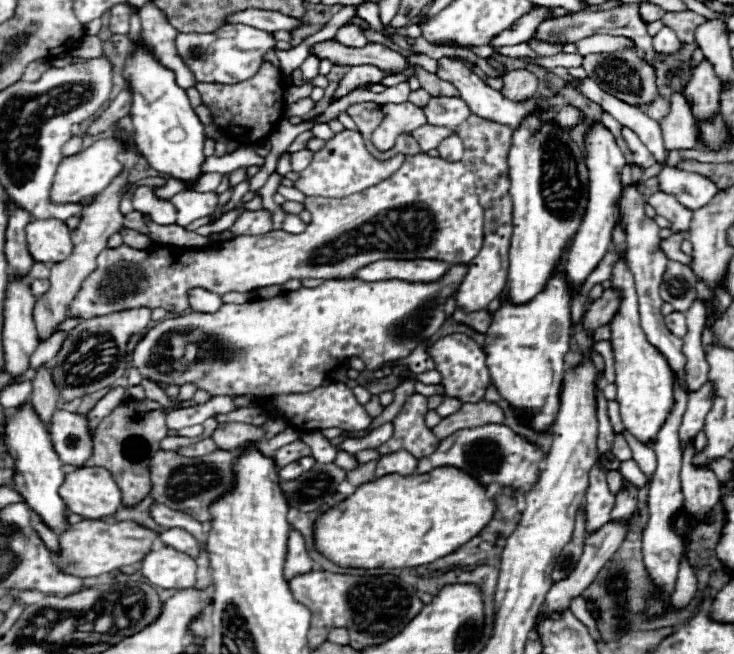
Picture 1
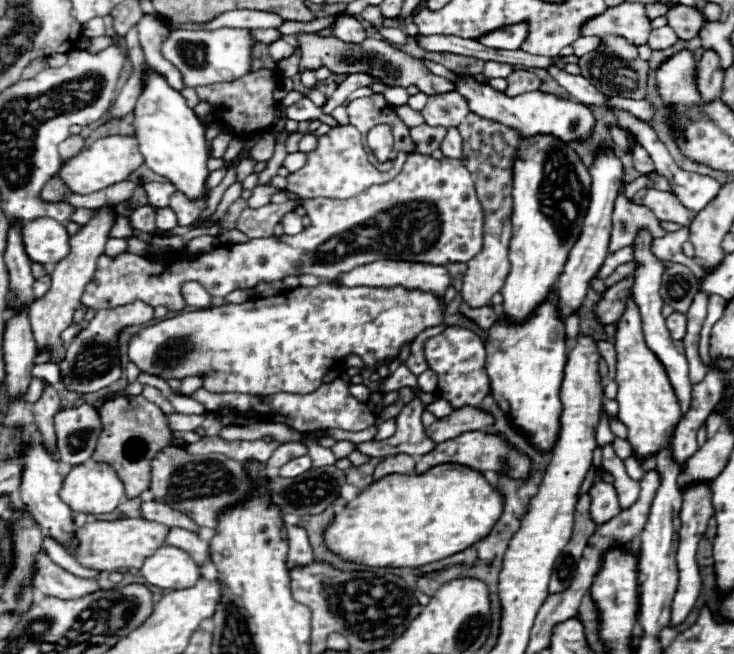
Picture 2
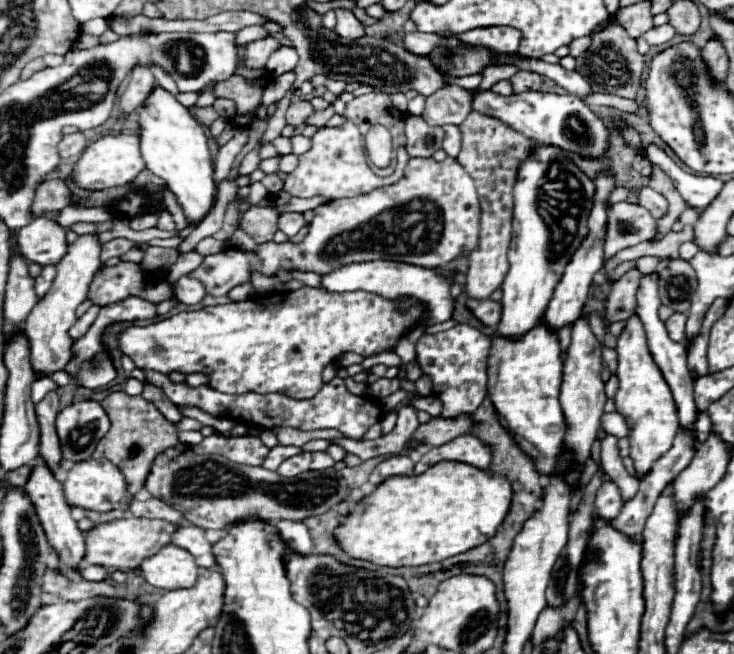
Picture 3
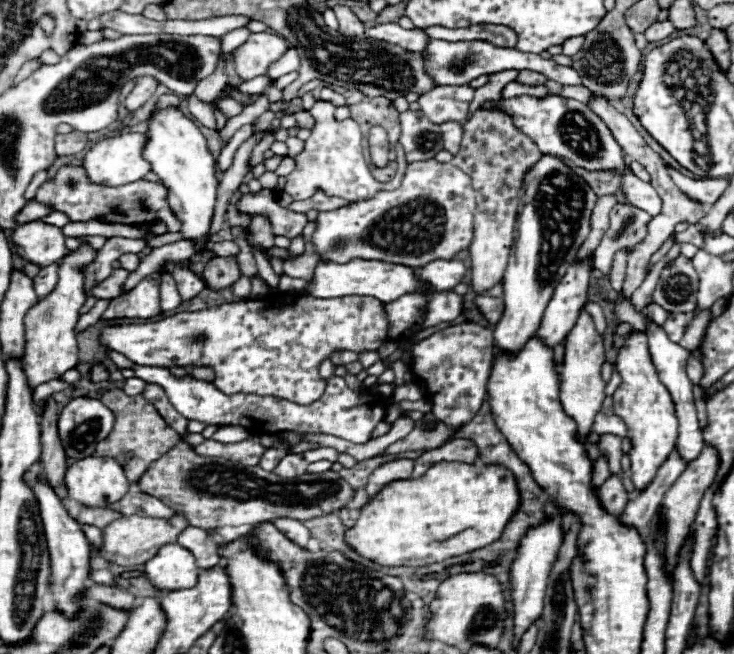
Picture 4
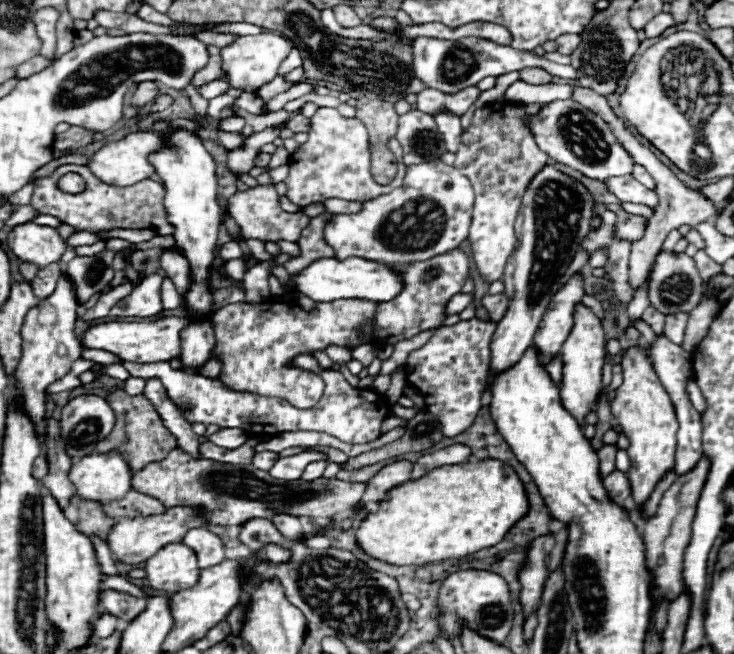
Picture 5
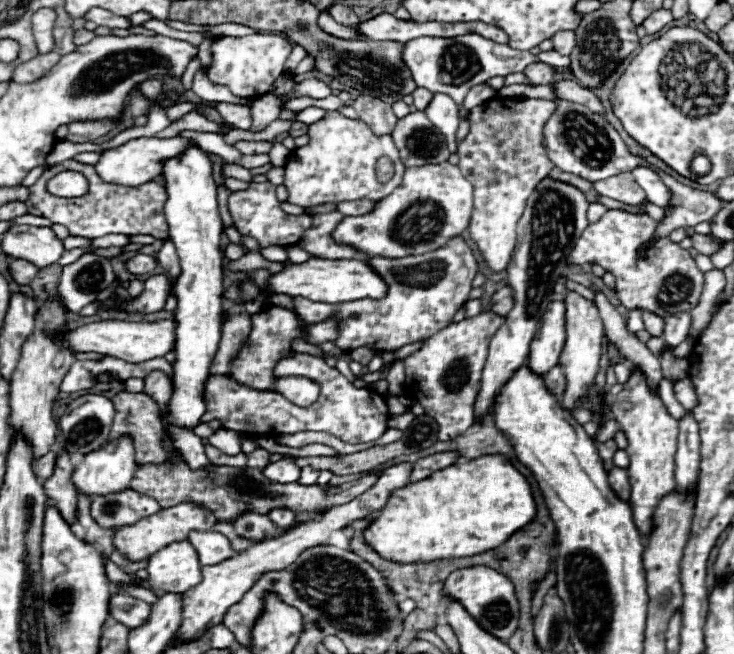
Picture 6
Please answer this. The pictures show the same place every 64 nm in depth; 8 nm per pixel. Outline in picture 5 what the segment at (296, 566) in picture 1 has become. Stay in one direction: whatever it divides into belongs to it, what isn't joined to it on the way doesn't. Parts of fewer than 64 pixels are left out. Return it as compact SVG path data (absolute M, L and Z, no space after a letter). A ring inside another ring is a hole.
M278 514L278 516L272 516L272 522L290 540L300 540L306 534L304 528L302 528L302 524L300 524L300 518L296 518L296 516Z

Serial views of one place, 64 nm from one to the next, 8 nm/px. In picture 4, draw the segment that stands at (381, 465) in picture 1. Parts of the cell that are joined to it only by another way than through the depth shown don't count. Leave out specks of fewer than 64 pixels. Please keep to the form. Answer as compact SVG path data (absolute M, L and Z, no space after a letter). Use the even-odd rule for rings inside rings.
M408 458L392 460L392 462L386 462L380 468L376 468L370 474L368 484L366 484L368 498L374 498L384 486L388 486L394 480L408 480L412 474L412 468L414 468L414 460L408 460Z

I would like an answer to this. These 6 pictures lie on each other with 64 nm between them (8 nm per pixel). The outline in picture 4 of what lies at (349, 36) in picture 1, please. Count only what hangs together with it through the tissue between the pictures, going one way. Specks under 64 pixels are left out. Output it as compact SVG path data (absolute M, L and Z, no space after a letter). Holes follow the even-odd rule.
M334 6L332 10L338 18L342 34L346 34L346 36L360 36L362 34L364 24L358 20L358 16L348 6Z

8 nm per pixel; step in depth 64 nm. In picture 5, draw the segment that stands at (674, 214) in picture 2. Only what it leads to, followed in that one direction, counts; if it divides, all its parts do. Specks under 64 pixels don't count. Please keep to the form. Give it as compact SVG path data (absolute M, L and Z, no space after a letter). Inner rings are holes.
M614 176L610 180L604 180L604 186L610 194L614 194L622 202L634 202L634 204L648 204L648 206L658 206L658 196L644 188L634 176Z

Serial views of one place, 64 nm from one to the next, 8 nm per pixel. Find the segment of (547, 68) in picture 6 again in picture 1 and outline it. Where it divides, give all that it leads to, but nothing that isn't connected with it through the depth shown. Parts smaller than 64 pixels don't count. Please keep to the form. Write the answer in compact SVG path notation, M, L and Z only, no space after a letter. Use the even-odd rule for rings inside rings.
M512 70L504 76L502 94L510 100L526 100L538 90L538 78L528 70Z

